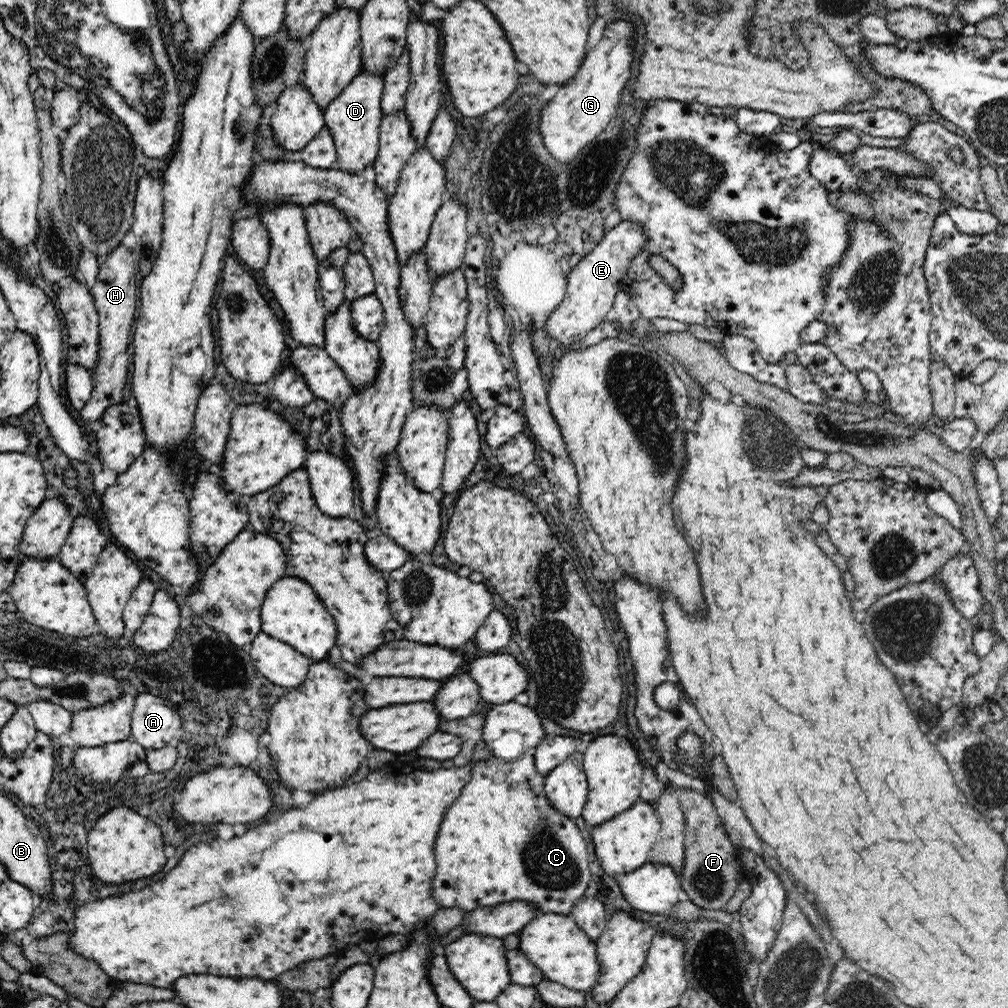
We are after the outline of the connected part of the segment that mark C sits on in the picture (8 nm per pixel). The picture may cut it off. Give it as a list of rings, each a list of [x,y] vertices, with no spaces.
[[[535,749],[520,758],[504,761],[496,756],[471,765],[471,774],[458,798],[444,810],[434,840],[436,868],[432,874],[430,897],[439,908],[473,911],[512,900],[535,904],[542,913],[570,914],[572,905],[590,882],[588,846],[575,819],[556,810],[545,791],[546,776],[536,771]]]

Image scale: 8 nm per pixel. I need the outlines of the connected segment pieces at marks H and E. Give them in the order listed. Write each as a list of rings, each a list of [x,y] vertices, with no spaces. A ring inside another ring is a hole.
[[[120,243],[110,250],[100,265],[96,284],[90,288],[90,294],[99,314],[99,359],[96,368],[91,372],[93,391],[88,402],[81,408],[80,416],[84,420],[96,420],[104,411],[118,405],[122,390],[126,386],[128,370],[132,367],[130,348],[130,330],[136,318],[136,280],[139,278],[136,259],[133,251]]]
[[[622,220],[610,230],[605,230],[600,242],[570,271],[566,296],[545,324],[547,336],[556,343],[573,346],[598,324],[603,324],[604,317],[613,308],[618,292],[627,288],[625,278],[631,260],[638,256],[646,245],[647,236],[644,229],[635,221]]]

